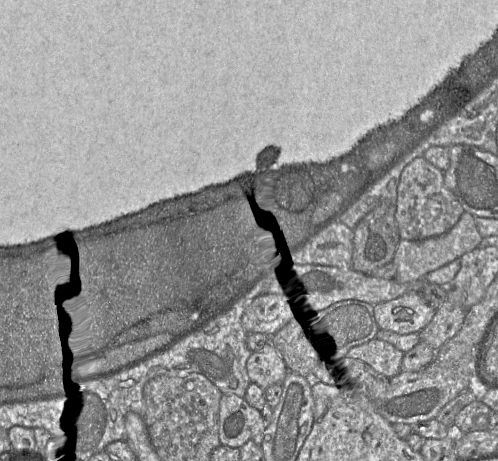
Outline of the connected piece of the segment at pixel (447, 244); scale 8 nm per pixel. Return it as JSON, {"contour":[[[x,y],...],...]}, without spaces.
{"contour":[[[465,211],[456,225],[445,234],[416,241],[401,239],[391,261],[397,269],[395,280],[399,283],[419,283],[427,273],[460,259],[465,253],[479,247],[481,241],[482,236],[476,227],[475,216]]]}

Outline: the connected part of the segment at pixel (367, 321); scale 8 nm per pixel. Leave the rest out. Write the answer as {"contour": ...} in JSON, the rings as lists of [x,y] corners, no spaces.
{"contour":[[[345,300],[313,313],[316,342],[323,359],[348,357],[351,350],[377,337],[380,330],[374,306],[358,300]]]}

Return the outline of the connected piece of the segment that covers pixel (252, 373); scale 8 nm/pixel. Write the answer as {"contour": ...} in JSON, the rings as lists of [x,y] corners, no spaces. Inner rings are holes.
{"contour":[[[271,341],[251,353],[246,370],[250,381],[264,390],[274,384],[282,384],[289,372],[283,357]]]}

